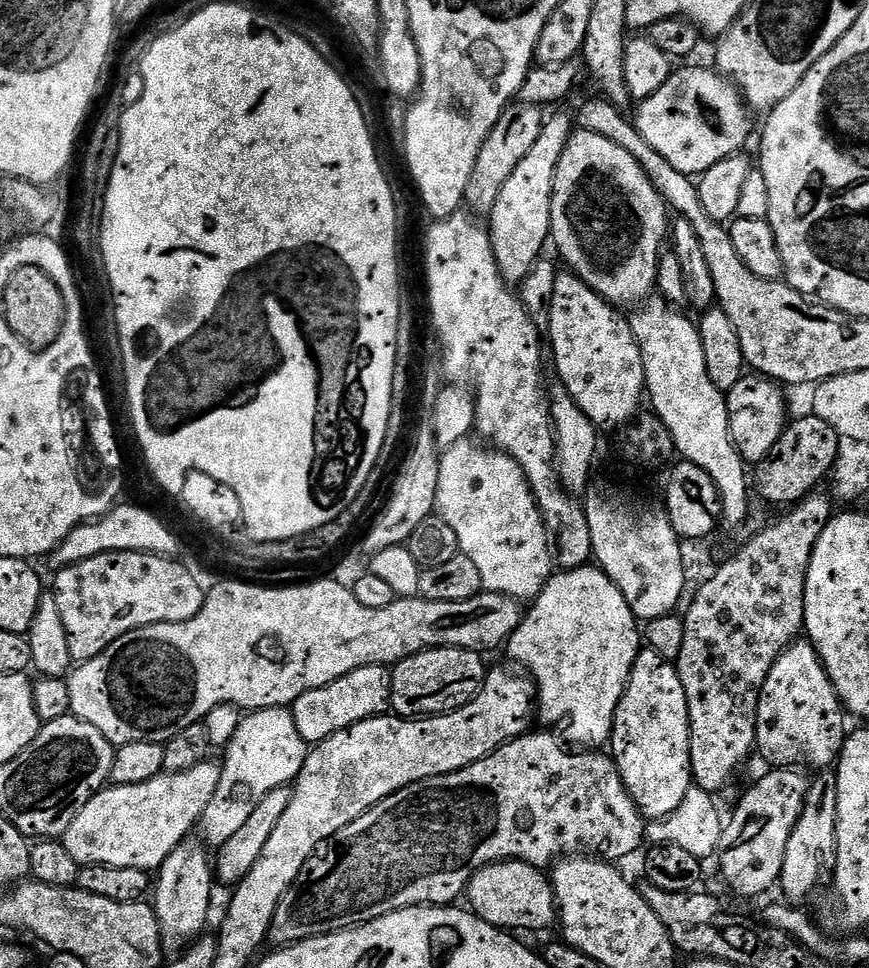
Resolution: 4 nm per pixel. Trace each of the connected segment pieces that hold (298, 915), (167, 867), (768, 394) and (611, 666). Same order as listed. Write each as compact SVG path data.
M529 731L518 739L510 741L509 744L503 744L486 758L482 758L462 770L445 776L435 776L413 787L398 790L393 796L378 802L366 814L362 814L357 820L350 822L350 826L338 830L338 834L332 837L327 847L304 863L304 868L296 879L294 890L289 890L280 900L272 923L271 943L274 942L273 945L276 946L287 946L295 944L297 940L309 940L331 932L341 932L344 928L354 928L358 924L365 924L374 918L382 918L386 914L403 908L451 905L453 902L459 901L456 900L459 896L461 899L465 895L468 884L472 881L472 875L476 871L485 864L496 864L500 860L521 860L544 870L553 862L559 861L565 854L579 854L584 858L599 857L605 862L620 862L616 860L624 860L627 856L634 855L639 850L640 843L645 843L646 820L640 815L640 811L636 809L636 803L630 798L620 777L620 772L616 768L616 761L608 754L599 756L596 753L599 751L596 750L584 750L581 756L571 756L570 753L564 752L563 746L550 733L536 731Z
M185 842L176 847L158 869L160 881L155 881L154 907L160 923L160 934L165 941L173 940L180 944L183 940L192 942L205 931L204 923L208 920L208 907L212 904L212 884L214 885L214 868L198 845Z
M746 374L734 386L734 390L726 393L728 402L728 421L732 445L738 454L749 465L755 466L763 462L766 454L774 450L778 438L782 438L786 425L789 423L788 408L784 405L781 385L775 380L767 379L759 374Z
M596 566L560 570L531 601L518 630L506 641L506 649L530 673L538 689L538 716L548 724L576 720L576 736L584 746L600 746L612 735L614 714L628 685L636 655L642 650L642 628L630 610L622 590Z

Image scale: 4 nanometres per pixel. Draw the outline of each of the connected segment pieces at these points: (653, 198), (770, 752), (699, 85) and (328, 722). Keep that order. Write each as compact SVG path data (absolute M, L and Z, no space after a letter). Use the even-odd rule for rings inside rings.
M577 131L568 139L566 150L556 167L552 187L552 230L551 243L556 243L560 256L567 267L586 286L590 286L603 300L613 306L639 305L653 294L657 287L659 264L662 261L660 247L670 236L670 209L664 203L640 163L622 146L614 146L610 138L598 134Z
M797 642L787 648L774 662L770 674L760 691L756 711L756 746L762 759L776 770L792 770L796 764L813 764L816 770L824 770L837 763L840 749L844 747L846 727L840 697L828 677L816 649L808 642Z
M677 67L658 94L639 101L637 108L640 109L634 115L642 138L646 138L674 170L693 178L710 170L714 162L737 155L752 132L744 96L731 80L709 68Z
M371 664L298 697L290 705L292 728L299 739L315 746L358 722L385 715L391 706L392 673L383 664Z

